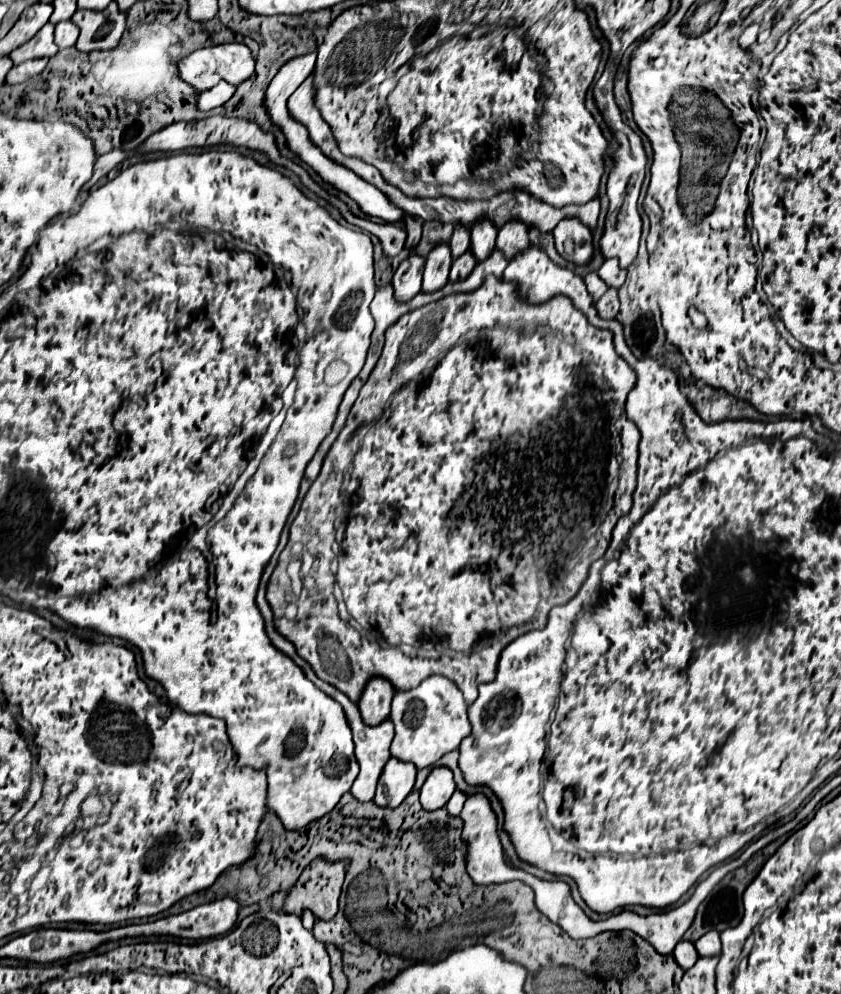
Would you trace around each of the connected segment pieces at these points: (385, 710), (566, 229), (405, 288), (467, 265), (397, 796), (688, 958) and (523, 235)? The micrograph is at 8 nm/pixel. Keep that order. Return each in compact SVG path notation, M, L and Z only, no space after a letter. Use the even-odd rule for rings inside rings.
M381 676L369 678L359 698L359 710L361 710L365 724L379 724L381 720L389 716L393 694L395 690L389 680Z
M569 218L569 220L561 220L557 224L557 228L553 230L555 236L555 246L557 252L567 260L573 262L575 266L587 266L595 254L593 248L593 234L591 230L581 224L577 218ZM567 242L571 242L573 246L567 250Z
M411 254L407 260L401 262L401 266L395 270L393 276L393 290L395 290L395 298L399 302L407 302L413 296L417 296L421 292L421 276L423 276L423 256Z
M471 250L465 252L465 256L459 256L457 260L453 260L449 280L451 280L451 282L455 282L455 280L465 280L465 278L473 272L475 264L477 264L477 258L471 254Z
M391 758L385 764L383 774L379 776L377 794L373 802L383 808L397 808L405 800L405 796L413 790L415 774L417 774L417 768L413 764Z
M681 940L681 942L675 946L673 956L675 956L677 964L679 964L683 970L689 970L689 968L697 962L697 958L699 958L693 942L689 942L689 940Z
M505 224L505 228L499 230L497 236L497 250L505 254L507 260L513 260L519 252L527 250L531 246L529 236L527 236L527 228L525 224Z

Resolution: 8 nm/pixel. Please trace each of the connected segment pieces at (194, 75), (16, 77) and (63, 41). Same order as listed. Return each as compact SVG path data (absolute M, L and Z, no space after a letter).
M239 42L219 44L219 46L211 46L211 48L201 48L201 50L195 50L193 54L189 54L189 56L185 56L179 62L179 76L185 82L189 82L191 86L195 86L197 92L209 90L209 88L217 86L221 80L237 86L245 78L249 78L253 72L255 72L255 58L253 58L251 50L245 44L239 44Z
M33 58L33 60L25 60L17 66L13 66L7 74L7 84L19 84L25 82L37 74L41 74L47 66L47 58Z
M69 20L69 22L61 22L55 26L55 44L63 50L63 48L69 48L77 42L77 36L79 36L79 28Z

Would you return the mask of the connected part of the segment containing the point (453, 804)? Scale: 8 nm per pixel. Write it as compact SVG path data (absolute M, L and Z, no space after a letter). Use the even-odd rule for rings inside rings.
M455 790L455 794L451 796L451 800L447 802L447 810L449 810L449 814L451 816L457 816L459 812L461 812L461 808L463 808L463 804L465 804L465 792L461 792L461 790Z

